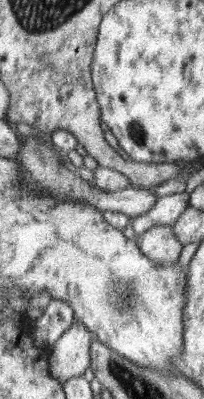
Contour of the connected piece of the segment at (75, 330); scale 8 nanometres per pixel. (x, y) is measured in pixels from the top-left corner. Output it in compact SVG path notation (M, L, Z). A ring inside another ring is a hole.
M74 322L52 345L52 374L61 383L73 377L84 376L90 366L93 332L80 322Z

